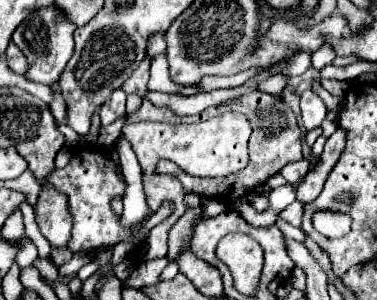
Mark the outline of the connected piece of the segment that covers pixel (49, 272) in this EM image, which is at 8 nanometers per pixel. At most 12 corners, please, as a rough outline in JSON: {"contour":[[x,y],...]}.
{"contour":[[36,259],[34,267],[42,277],[68,284],[73,274],[61,277],[57,267],[49,260]]}

